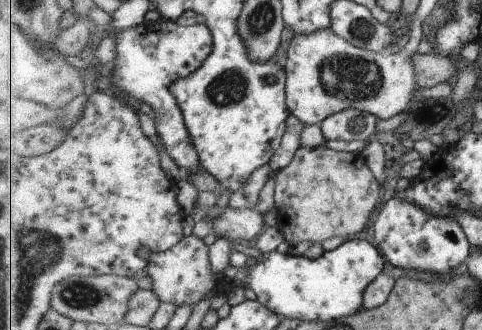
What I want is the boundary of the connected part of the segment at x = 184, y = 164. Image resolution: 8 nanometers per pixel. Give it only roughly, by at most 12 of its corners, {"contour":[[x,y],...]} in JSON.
{"contour":[[207,23],[114,33],[114,84],[149,104],[183,177],[202,168],[173,87],[216,46]]}

